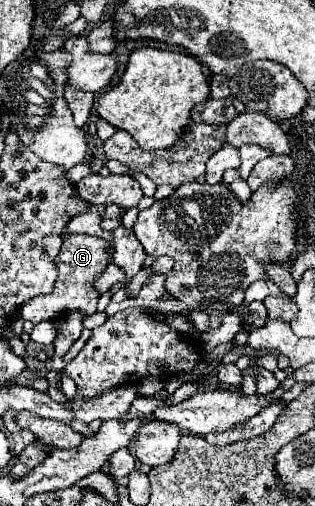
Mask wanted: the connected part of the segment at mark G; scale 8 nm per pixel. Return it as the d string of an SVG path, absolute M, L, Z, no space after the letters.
M77 234L77 236L65 238L61 252L55 258L57 270L59 270L55 290L47 296L37 296L37 298L29 300L25 306L21 306L21 310L19 310L21 316L33 324L39 324L43 320L53 320L55 316L65 314L65 310L81 310L83 314L93 314L97 310L99 294L91 288L91 282L109 264L107 246L109 246L107 240L95 238L89 234Z

